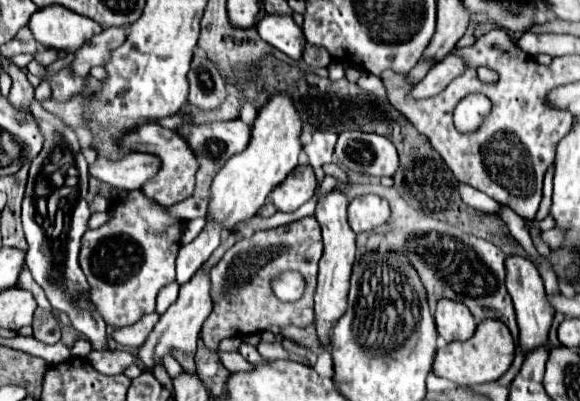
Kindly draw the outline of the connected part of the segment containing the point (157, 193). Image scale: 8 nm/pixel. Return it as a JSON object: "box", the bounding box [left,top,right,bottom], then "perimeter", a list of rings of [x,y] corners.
{"box":[118,123,198,205],"perimeter":[[[142,123],[134,129],[130,129],[128,133],[124,133],[118,143],[130,151],[140,151],[140,153],[148,153],[160,159],[160,171],[154,175],[152,181],[142,185],[142,193],[150,199],[154,199],[160,205],[174,205],[186,197],[192,195],[194,191],[194,183],[196,183],[196,171],[198,171],[198,163],[194,159],[194,153],[190,151],[190,147],[184,143],[184,139],[172,131],[166,129],[158,123]]]}

